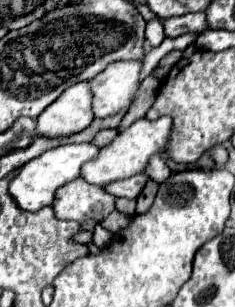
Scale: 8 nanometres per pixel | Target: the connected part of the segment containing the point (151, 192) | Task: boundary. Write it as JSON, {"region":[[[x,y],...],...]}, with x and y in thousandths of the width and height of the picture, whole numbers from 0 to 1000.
{"region":[[[630,586],[630,606],[613,606],[596,645],[579,645],[579,697],[613,697],[647,671],[664,625],[672,625],[672,599],[655,586]]]}

